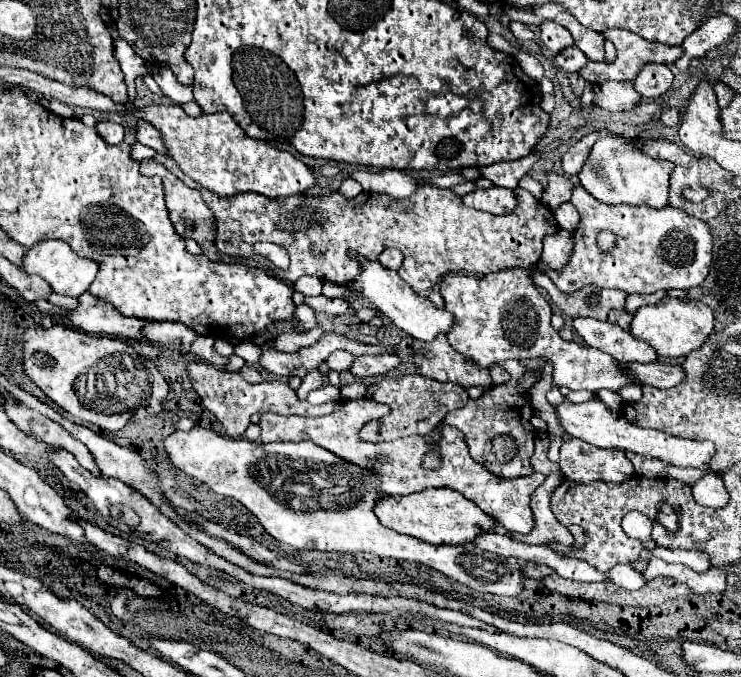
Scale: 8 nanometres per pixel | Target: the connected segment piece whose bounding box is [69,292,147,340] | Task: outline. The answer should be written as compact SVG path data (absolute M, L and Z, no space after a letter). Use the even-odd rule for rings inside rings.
M89 292L81 296L79 308L71 312L69 320L73 322L73 326L91 334L105 332L109 336L123 338L123 340L145 340L145 334L143 334L143 326L147 324L145 320L121 316L121 312L113 308L113 304L97 296L91 296Z

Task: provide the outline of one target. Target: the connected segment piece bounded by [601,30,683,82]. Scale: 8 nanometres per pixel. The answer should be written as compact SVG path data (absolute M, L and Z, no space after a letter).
M607 30L601 32L603 38L609 38L617 46L619 56L619 82L633 80L637 68L645 62L665 62L671 64L683 56L683 48L667 46L661 42L649 42L633 32L625 30Z

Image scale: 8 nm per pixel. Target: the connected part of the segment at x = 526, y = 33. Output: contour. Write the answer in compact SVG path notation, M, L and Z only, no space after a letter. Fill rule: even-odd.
M511 22L509 24L511 32L517 36L517 38L523 38L523 40L533 40L533 30L521 22Z

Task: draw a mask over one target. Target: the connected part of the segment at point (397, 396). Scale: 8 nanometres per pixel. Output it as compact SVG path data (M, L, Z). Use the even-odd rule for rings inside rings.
M403 376L403 378L383 378L379 384L369 386L367 392L369 398L383 402L387 406L391 406L391 412L379 420L373 420L369 424L365 424L361 428L361 438L367 442L379 442L379 440L397 440L397 438L405 438L405 436L425 436L429 430L435 428L435 424L439 424L445 414L463 408L469 400L469 396L465 396L463 386L459 384L443 384L425 376Z

